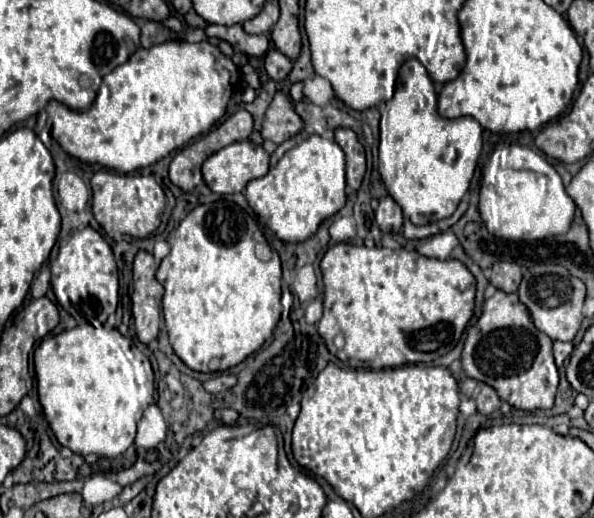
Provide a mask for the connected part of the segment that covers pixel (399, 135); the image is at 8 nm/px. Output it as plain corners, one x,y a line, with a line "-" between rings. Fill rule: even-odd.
408,59
400,67
394,97
387,102
387,118
379,124
378,171
392,199
414,225
426,225
450,217
470,187
482,151
482,127
474,117
444,119
436,111
436,91
420,61

